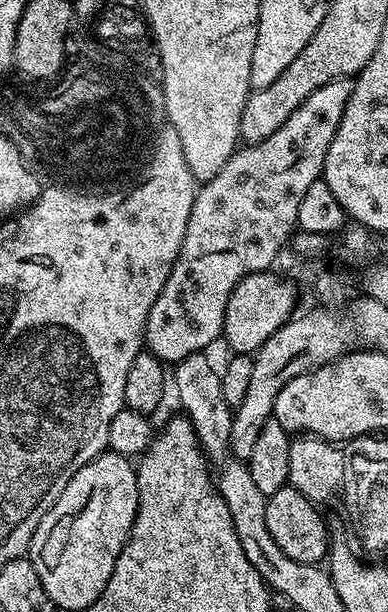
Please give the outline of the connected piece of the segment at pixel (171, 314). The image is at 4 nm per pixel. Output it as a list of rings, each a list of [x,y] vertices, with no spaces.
[[[347,76],[327,82],[327,86],[319,86],[319,90],[315,90],[315,94],[311,94],[311,98],[307,98],[303,106],[299,106],[299,110],[295,110],[295,114],[291,114],[279,130],[275,130],[275,134],[271,134],[271,138],[238,147],[231,158],[227,158],[227,166],[223,166],[215,178],[204,181],[198,187],[197,197],[191,206],[191,218],[187,218],[183,246],[145,323],[144,347],[152,356],[159,357],[166,365],[176,366],[183,358],[204,353],[209,350],[205,348],[222,339],[227,302],[235,286],[247,274],[270,271],[276,265],[273,263],[277,255],[290,243],[298,227],[297,215],[304,194],[313,182],[322,179],[327,150],[331,146],[331,138],[335,138],[335,130],[339,130],[352,89],[353,80]]]

